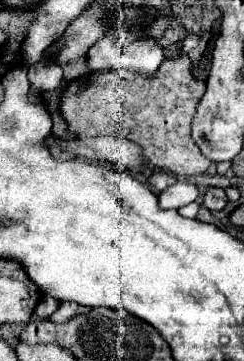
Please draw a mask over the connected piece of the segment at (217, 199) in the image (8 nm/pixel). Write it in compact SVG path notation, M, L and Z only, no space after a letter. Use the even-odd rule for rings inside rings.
M207 188L205 192L205 198L203 198L203 206L209 208L209 210L223 210L227 206L227 196L221 188Z

